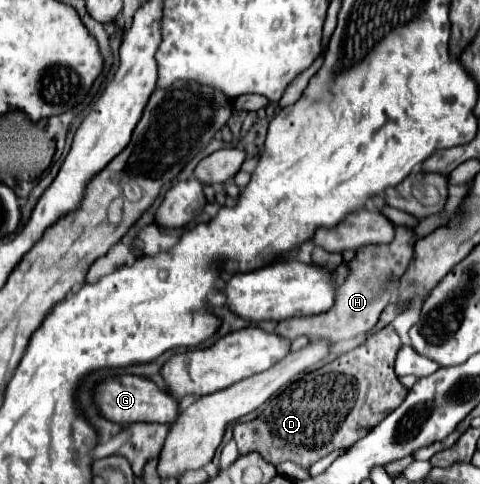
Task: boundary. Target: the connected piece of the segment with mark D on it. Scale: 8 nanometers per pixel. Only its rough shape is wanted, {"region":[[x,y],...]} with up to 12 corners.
{"region":[[387,325],[235,425],[239,453],[311,467],[397,409]]}

